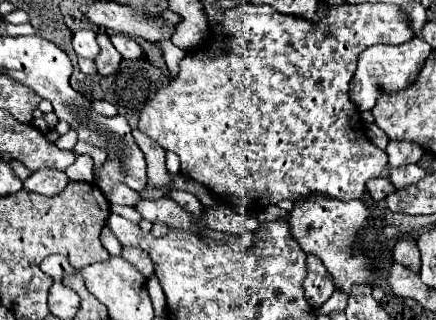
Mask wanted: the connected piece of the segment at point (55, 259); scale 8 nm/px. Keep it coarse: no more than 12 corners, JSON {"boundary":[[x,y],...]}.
{"boundary":[[60,254],[45,258],[40,268],[54,281],[75,272]]}

